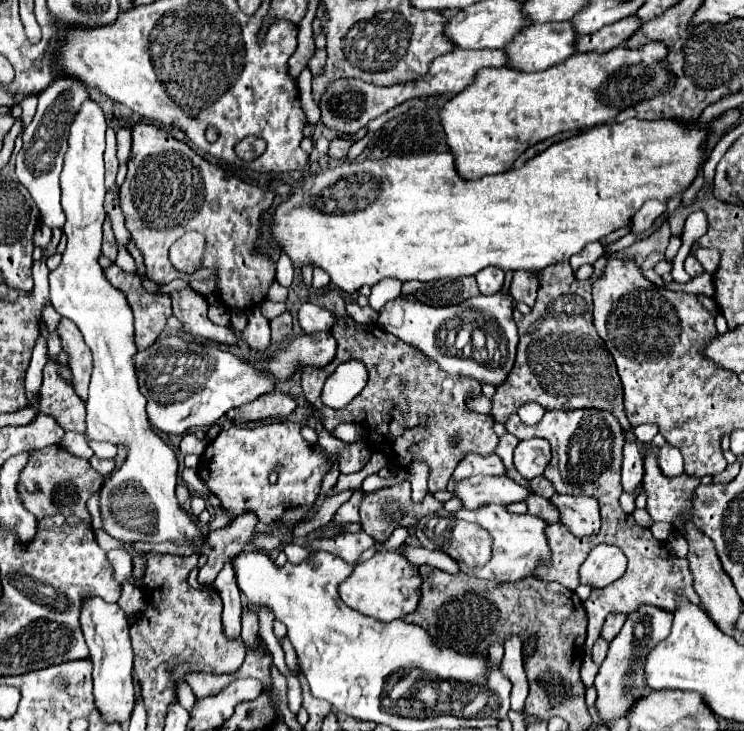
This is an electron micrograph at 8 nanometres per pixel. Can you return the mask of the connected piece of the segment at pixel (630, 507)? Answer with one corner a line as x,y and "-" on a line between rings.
642,484
638,486
638,490
632,494
632,492
624,492
622,496
620,496
620,506
622,506
622,510
626,510
628,514
632,514
634,512
634,508
636,508
636,504
634,504
634,500
636,500
636,496
642,492

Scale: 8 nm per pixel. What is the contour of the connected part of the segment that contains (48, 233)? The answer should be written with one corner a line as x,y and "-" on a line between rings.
39,224
36,227
33,243
35,247
45,248
52,237
52,230
44,224

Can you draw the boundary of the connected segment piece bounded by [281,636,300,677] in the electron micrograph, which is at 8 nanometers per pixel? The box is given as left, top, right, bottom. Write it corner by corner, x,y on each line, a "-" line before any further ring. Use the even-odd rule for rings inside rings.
287,636
282,640
281,646
285,653
285,661
287,666
290,668
290,670
292,670
294,676
298,677
298,674
300,674
298,658

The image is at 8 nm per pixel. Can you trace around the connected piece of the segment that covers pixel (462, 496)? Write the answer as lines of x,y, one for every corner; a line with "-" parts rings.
470,476
462,482
456,482
454,486
454,498
462,502
466,510
476,510
482,504
500,504
508,506
510,502
526,500
530,492
514,484
506,476

